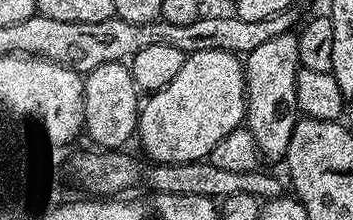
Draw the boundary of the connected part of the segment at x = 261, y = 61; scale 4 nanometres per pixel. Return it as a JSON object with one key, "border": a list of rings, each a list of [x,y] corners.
{"border":[[[290,33],[259,45],[244,56],[247,128],[260,147],[260,154],[280,160],[291,141],[291,133],[299,118],[297,105],[297,73],[302,70],[298,36]]]}

